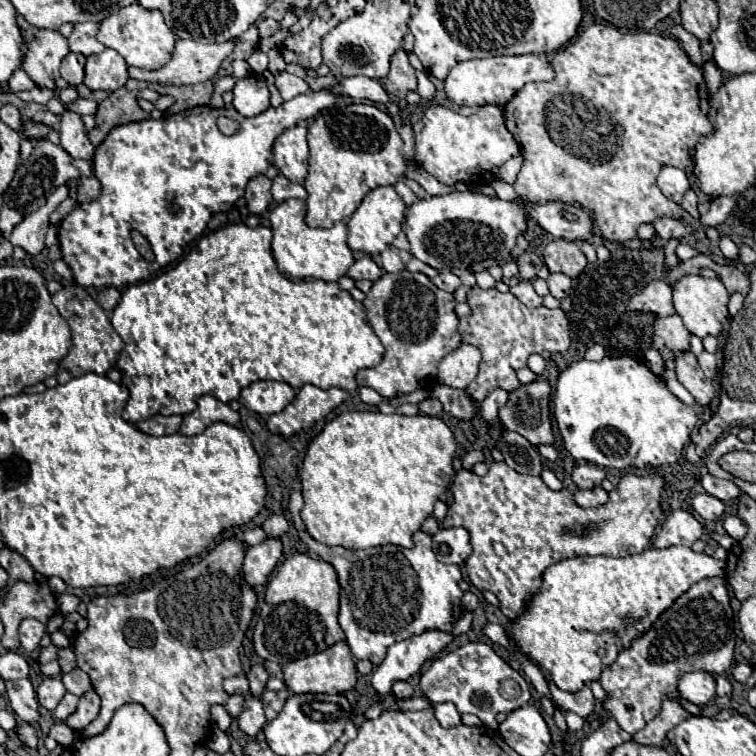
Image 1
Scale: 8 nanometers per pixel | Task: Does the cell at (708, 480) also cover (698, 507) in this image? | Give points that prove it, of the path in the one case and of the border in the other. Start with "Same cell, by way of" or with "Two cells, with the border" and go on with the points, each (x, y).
Two cells, with the border (705, 492), (707, 492), (709, 495), (712, 495), (713, 497), (717, 497), (717, 499), (720, 499), (722, 502), (727, 504)

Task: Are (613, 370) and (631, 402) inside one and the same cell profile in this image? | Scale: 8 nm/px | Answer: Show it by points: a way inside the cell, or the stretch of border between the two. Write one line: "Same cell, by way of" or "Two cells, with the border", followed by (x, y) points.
Same cell, by way of (622, 387)

